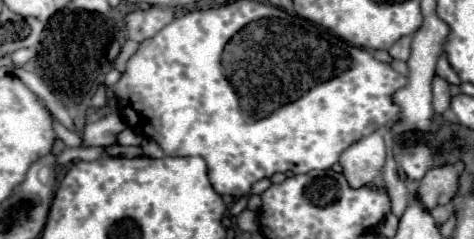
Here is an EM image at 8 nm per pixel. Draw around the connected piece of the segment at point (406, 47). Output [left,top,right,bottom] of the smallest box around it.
[388,35,412,61]

